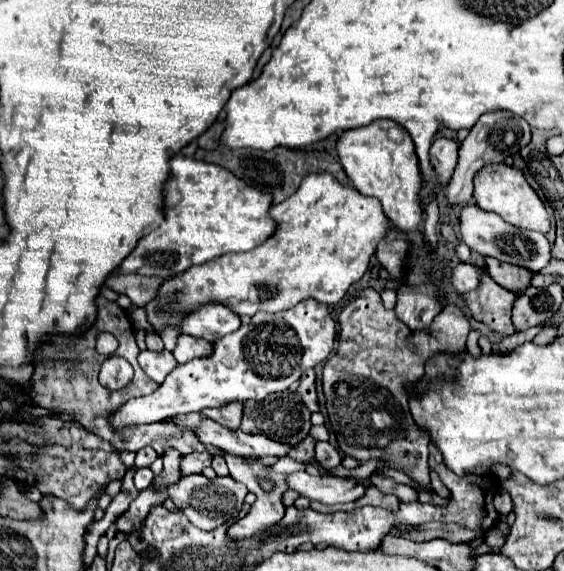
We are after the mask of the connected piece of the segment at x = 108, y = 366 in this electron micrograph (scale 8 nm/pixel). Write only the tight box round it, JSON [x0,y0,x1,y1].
[100,356,134,390]

